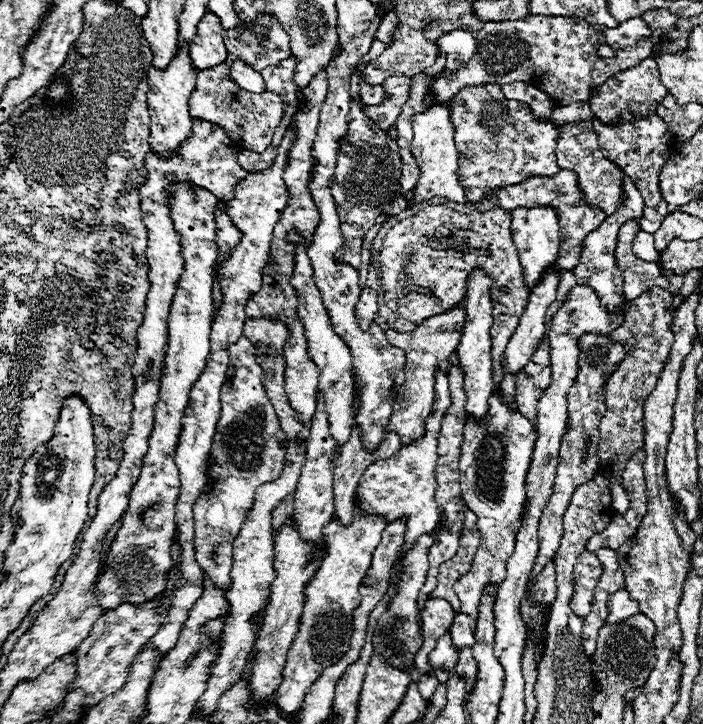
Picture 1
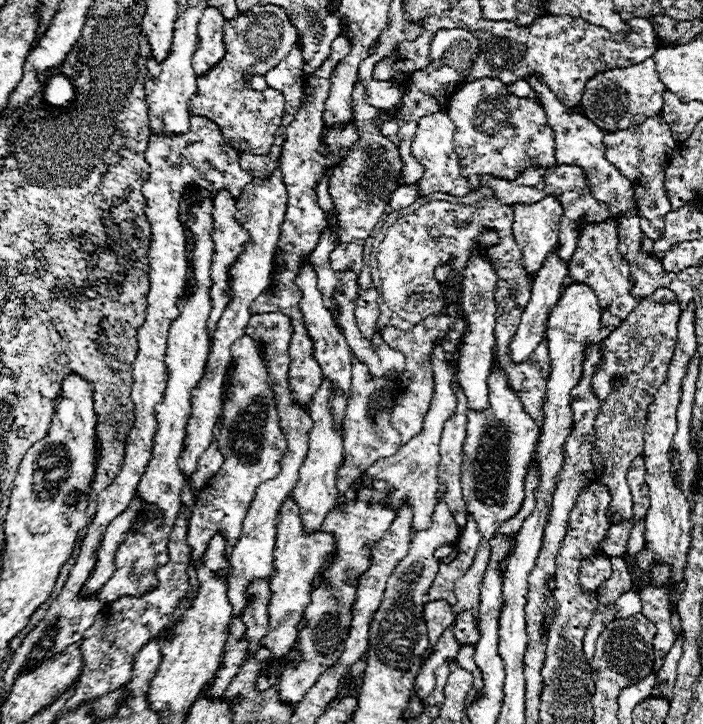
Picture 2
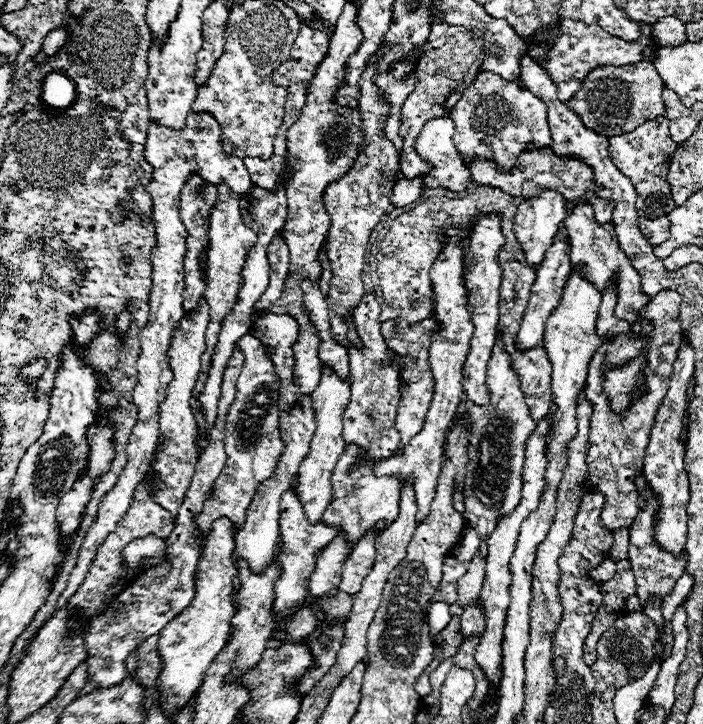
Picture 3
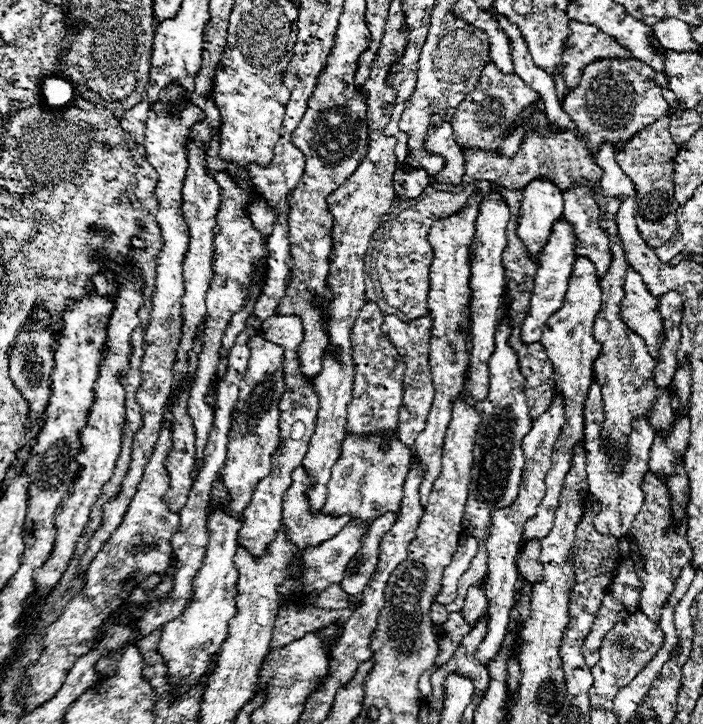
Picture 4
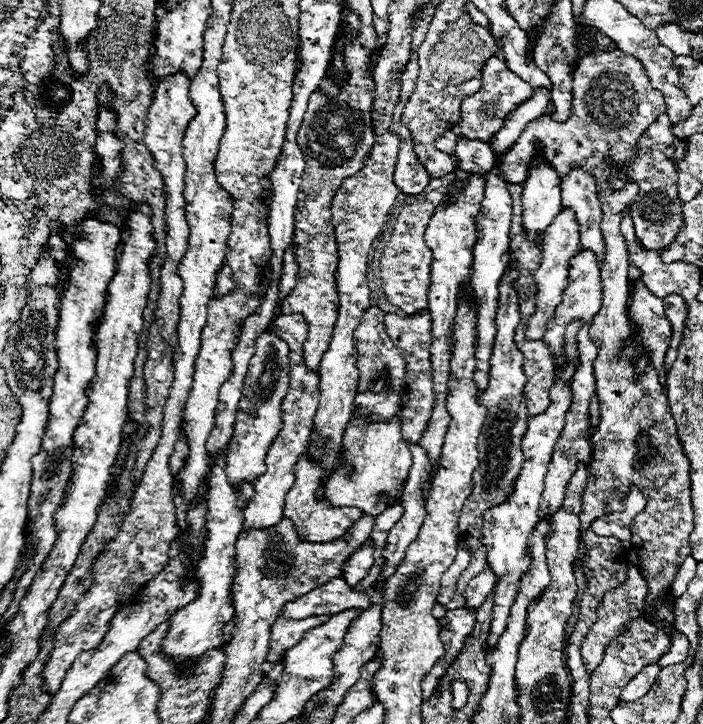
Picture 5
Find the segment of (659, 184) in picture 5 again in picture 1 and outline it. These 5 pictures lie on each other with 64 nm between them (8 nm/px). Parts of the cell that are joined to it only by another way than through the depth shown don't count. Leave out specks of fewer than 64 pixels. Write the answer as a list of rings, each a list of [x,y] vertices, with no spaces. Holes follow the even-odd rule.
[[[652,114],[644,120],[622,122],[622,124],[602,124],[600,120],[592,120],[592,126],[594,126],[594,132],[598,134],[598,144],[602,146],[602,152],[606,154],[606,158],[610,158],[620,170],[624,170],[634,180],[636,188],[640,190],[646,208],[644,208],[644,216],[638,220],[638,224],[642,230],[654,234],[668,214],[666,202],[658,188],[660,168],[666,162],[668,152],[672,148],[672,138],[668,134],[666,122],[660,116]]]

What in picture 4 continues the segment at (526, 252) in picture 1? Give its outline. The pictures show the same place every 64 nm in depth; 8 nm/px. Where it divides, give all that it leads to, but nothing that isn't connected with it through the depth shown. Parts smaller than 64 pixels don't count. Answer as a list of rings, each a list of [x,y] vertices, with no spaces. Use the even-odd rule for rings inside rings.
[[[548,180],[530,182],[522,194],[524,200],[518,216],[518,238],[522,238],[528,254],[538,258],[550,238],[554,222],[564,214],[564,198]]]

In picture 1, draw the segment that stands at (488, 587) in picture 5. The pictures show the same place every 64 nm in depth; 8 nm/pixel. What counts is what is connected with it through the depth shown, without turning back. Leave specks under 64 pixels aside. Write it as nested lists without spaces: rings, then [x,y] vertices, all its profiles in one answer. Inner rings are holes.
[[[456,614],[452,626],[450,626],[450,638],[452,638],[452,646],[460,652],[462,648],[474,646],[476,638],[474,638],[474,620],[468,614]]]

